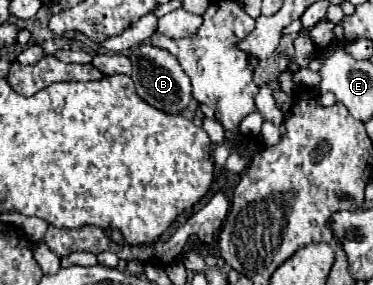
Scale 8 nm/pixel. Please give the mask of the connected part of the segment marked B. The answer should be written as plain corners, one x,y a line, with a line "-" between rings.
136,45
130,49
128,59
134,65
132,71
132,81
136,87
136,93
142,101
146,101
148,105
164,111
164,113
172,113
172,115
180,115
190,99
192,99
192,83
188,79
188,75
182,71
180,63
176,61
176,57
172,57
166,49
158,49
154,45

